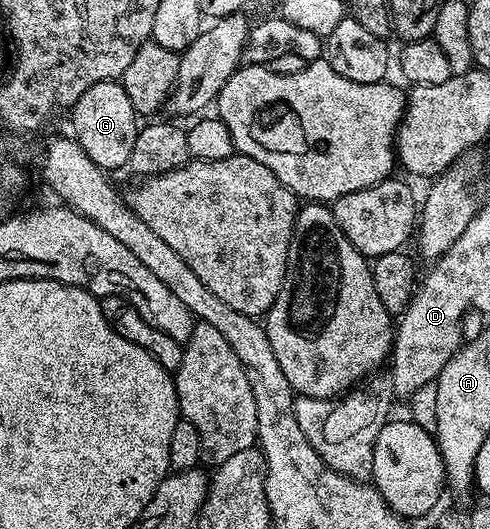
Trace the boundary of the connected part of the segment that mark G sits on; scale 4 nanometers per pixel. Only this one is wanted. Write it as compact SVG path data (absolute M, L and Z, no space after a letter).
M115 80L95 82L95 86L84 91L83 96L73 104L71 115L73 115L71 136L86 152L91 162L104 170L121 167L124 169L128 165L139 131L139 117L131 106L131 98L127 98L127 90L120 82Z

